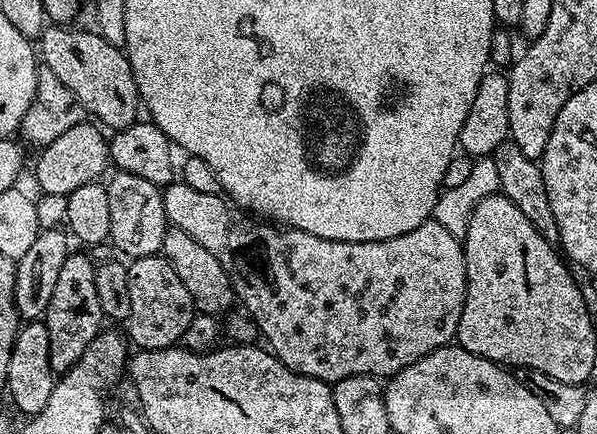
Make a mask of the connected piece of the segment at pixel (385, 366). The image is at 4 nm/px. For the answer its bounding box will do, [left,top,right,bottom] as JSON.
[161,183,467,383]

